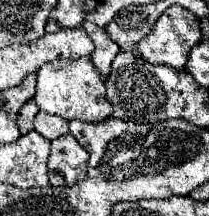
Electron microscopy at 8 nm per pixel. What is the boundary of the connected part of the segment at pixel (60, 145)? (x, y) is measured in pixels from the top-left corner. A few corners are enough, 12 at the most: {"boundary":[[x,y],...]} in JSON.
{"boundary":[[67,133],[51,143],[51,185],[73,185],[89,153]]}

